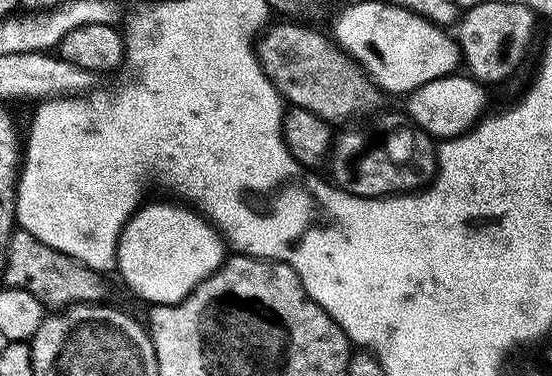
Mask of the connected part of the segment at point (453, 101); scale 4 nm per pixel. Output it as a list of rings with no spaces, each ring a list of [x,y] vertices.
[[[462,75],[442,76],[417,86],[417,90],[408,92],[405,97],[407,119],[413,121],[428,136],[438,138],[440,141],[452,140],[454,136],[460,136],[474,124],[478,124],[488,111],[488,89],[478,80],[471,79],[470,75]]]

